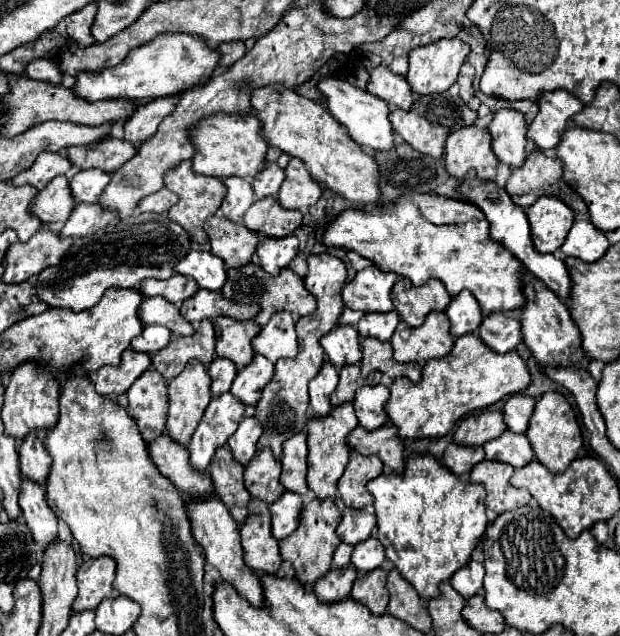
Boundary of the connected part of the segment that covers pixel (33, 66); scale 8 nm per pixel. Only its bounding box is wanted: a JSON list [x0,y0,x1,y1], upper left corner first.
[25,59,61,83]

